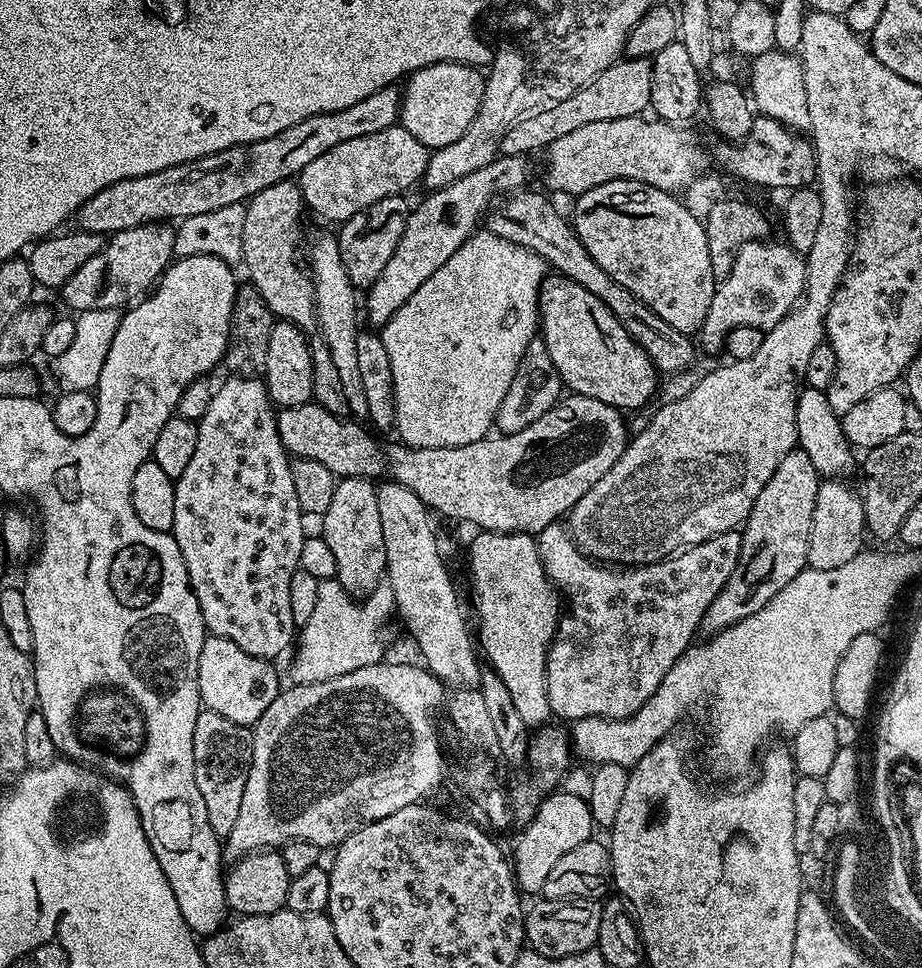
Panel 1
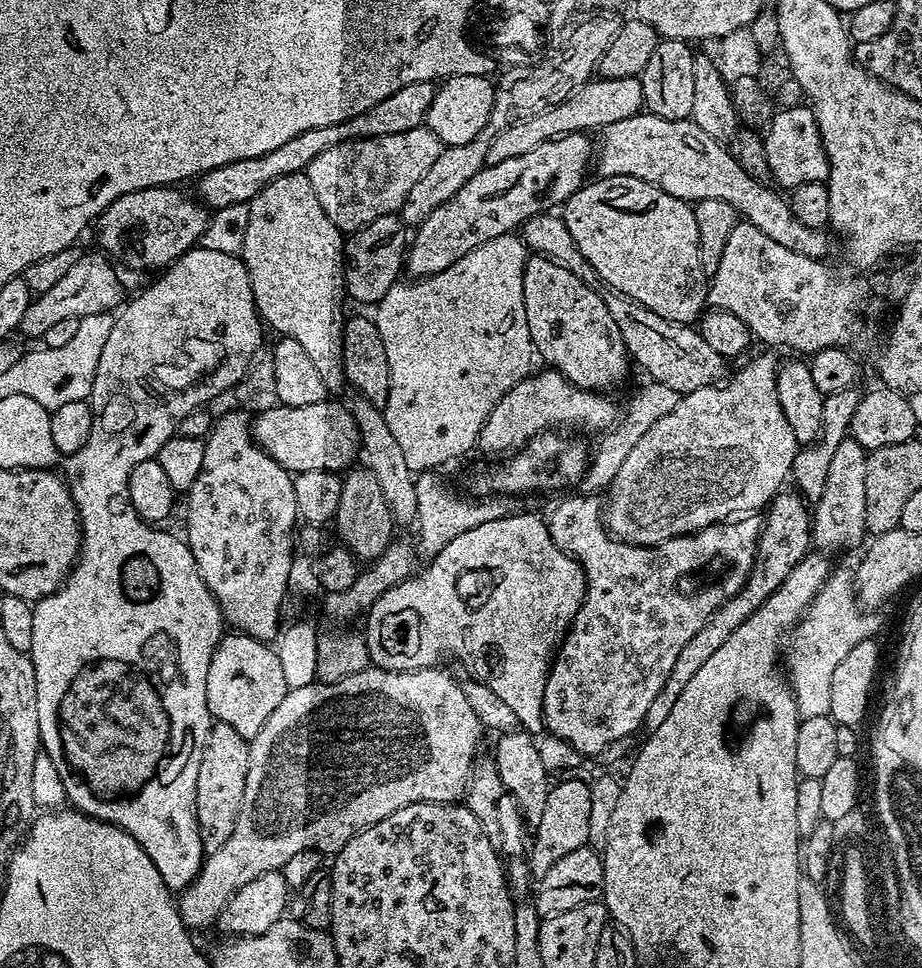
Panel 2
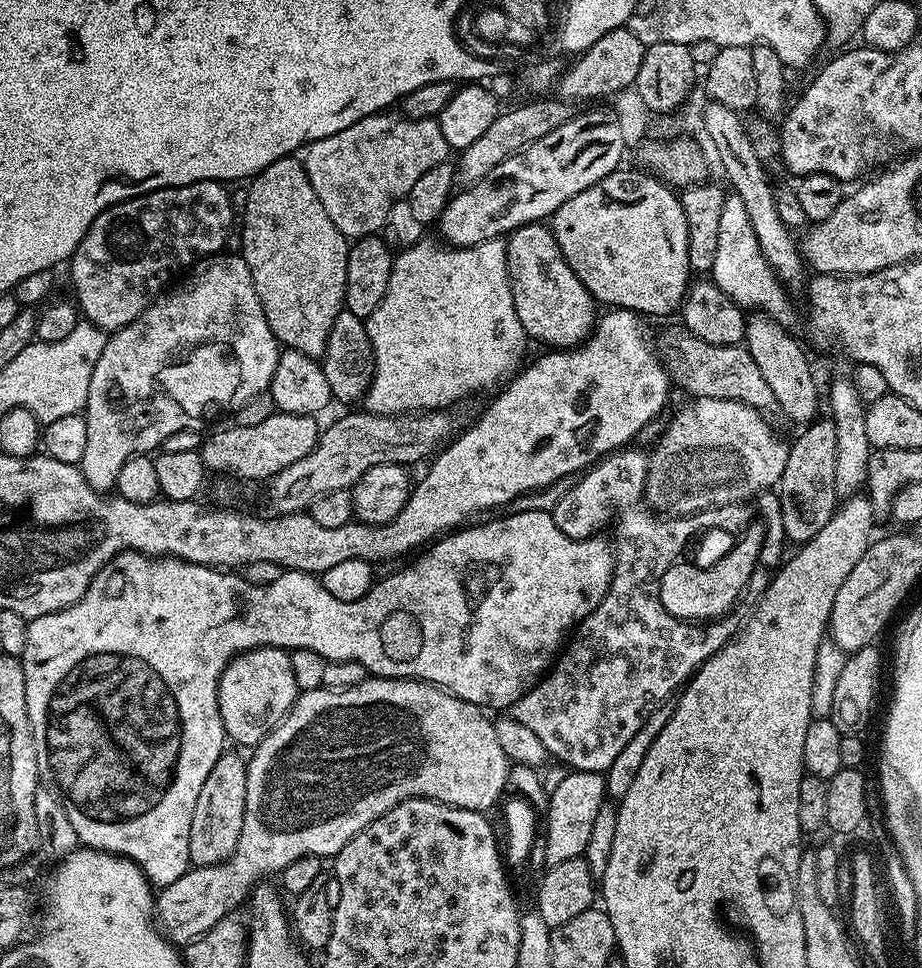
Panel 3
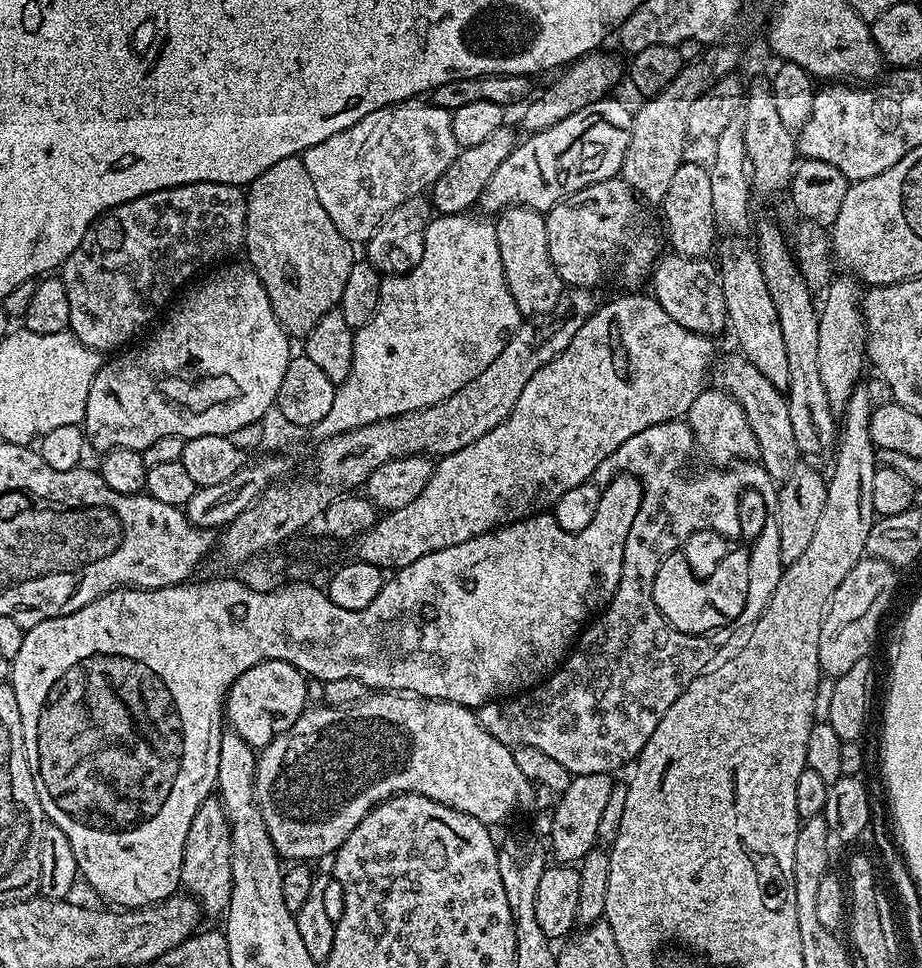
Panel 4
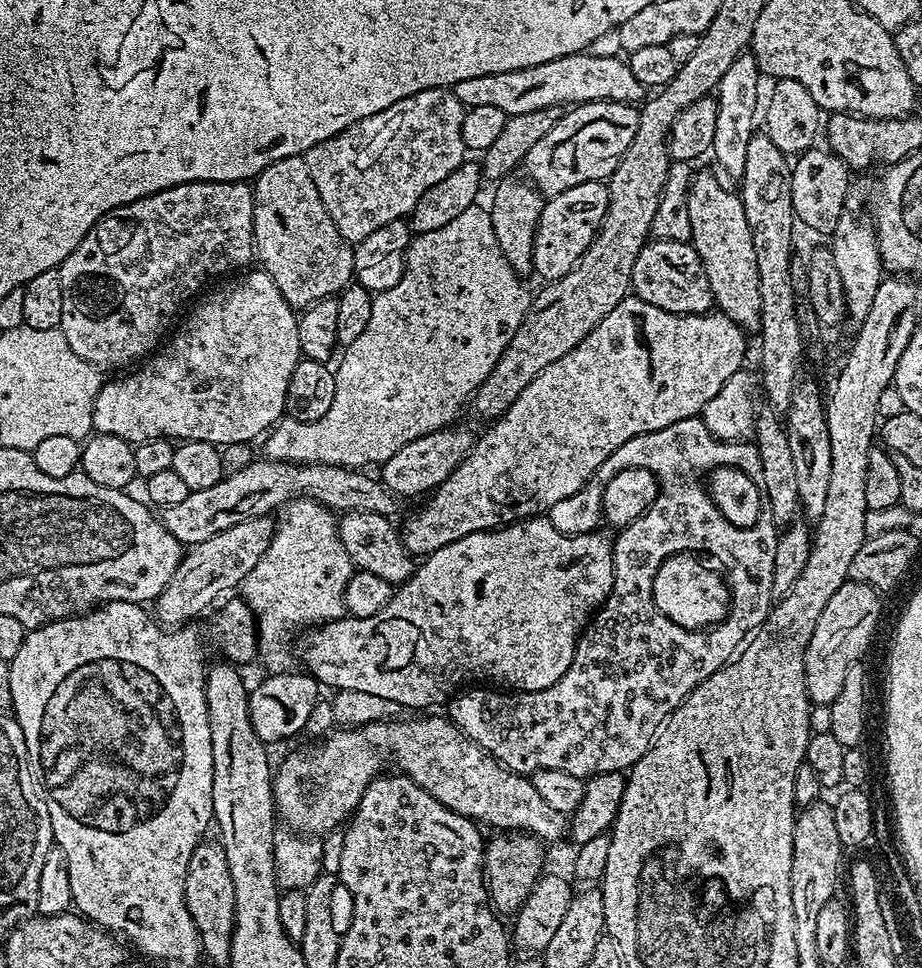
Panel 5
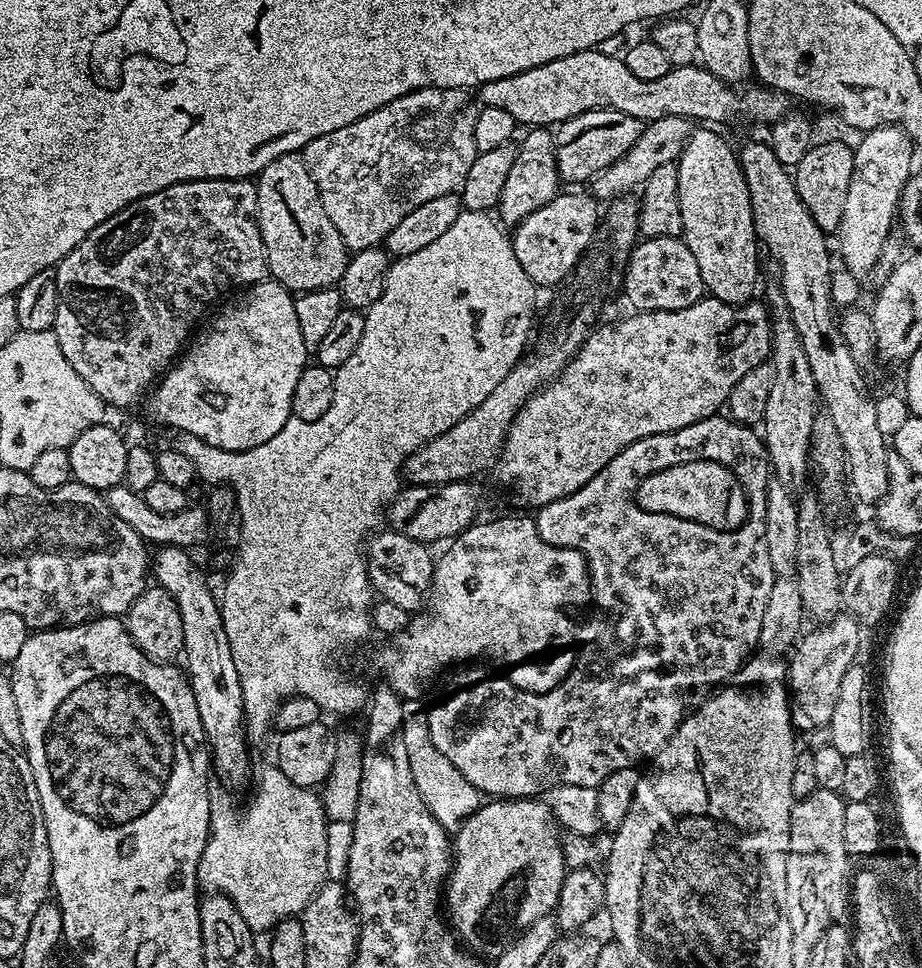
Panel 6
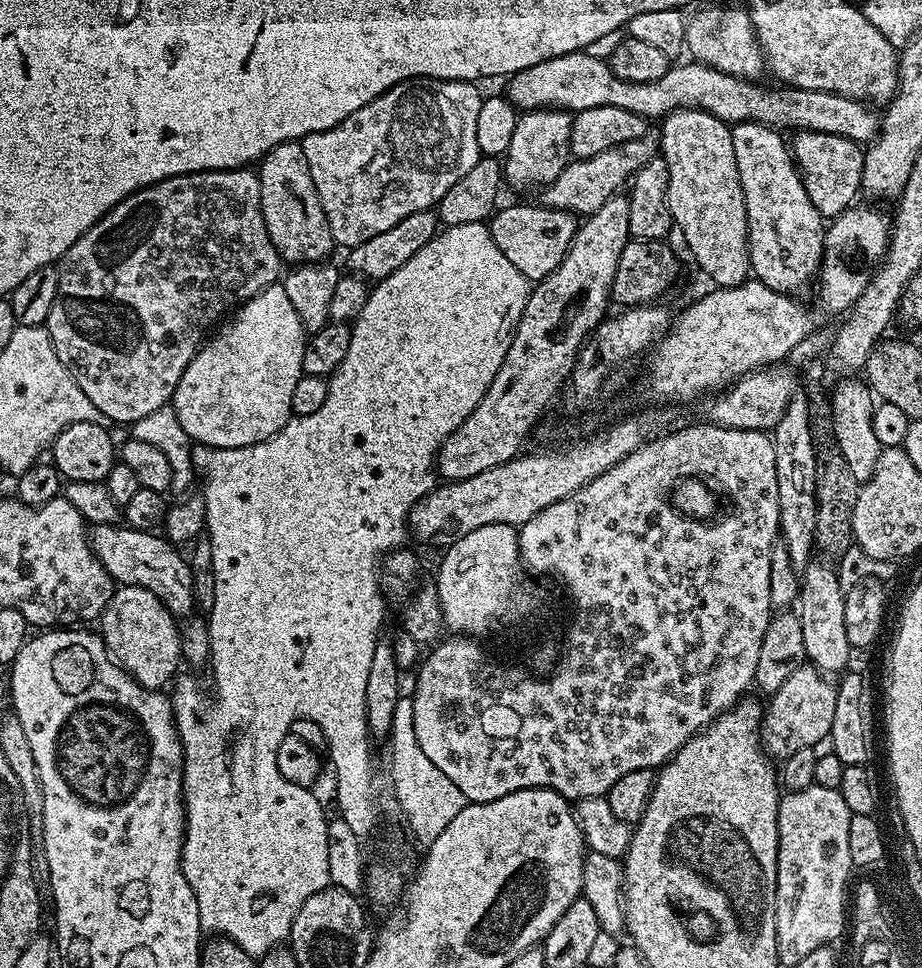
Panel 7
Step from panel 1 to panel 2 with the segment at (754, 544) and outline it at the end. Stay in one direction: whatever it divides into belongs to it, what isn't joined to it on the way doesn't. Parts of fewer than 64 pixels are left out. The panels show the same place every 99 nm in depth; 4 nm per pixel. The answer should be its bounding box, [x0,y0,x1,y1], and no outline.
[643,490,811,730]

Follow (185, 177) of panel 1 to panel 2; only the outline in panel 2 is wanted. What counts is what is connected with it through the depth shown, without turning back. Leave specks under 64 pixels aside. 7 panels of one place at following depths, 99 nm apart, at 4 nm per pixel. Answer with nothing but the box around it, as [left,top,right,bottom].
[195,80,437,210]

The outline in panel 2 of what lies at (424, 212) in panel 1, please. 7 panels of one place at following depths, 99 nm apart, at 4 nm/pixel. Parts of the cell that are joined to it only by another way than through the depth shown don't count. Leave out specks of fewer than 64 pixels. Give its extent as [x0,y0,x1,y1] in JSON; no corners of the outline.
[406,132,594,278]

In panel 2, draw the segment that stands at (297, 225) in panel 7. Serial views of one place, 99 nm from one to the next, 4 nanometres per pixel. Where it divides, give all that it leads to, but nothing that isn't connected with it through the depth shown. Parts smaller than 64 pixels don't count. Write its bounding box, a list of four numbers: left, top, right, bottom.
[242,171,346,394]

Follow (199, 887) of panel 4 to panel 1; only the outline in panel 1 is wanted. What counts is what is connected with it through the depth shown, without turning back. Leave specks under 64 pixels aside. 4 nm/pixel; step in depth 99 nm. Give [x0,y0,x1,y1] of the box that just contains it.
[194,710,252,838]

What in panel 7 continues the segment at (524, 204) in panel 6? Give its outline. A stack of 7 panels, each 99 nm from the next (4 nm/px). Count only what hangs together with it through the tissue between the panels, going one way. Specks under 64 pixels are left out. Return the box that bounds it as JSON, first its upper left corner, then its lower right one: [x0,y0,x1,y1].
[502,108,573,189]

